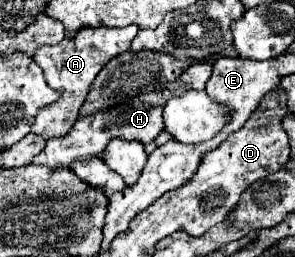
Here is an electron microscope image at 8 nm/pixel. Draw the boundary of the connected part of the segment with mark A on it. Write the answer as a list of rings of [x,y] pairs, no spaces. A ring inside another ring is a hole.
[[[128,25],[122,29],[116,27],[82,27],[76,37],[66,37],[62,43],[58,45],[42,45],[34,51],[34,61],[42,67],[44,75],[46,75],[46,83],[56,89],[62,91],[62,97],[46,107],[40,107],[34,125],[32,125],[32,133],[44,137],[44,139],[52,139],[52,137],[62,137],[70,131],[70,127],[74,125],[74,121],[78,119],[78,109],[82,107],[82,103],[86,101],[90,83],[94,81],[94,77],[98,75],[98,71],[116,55],[128,51],[130,41],[136,37],[138,27],[136,25]]]

